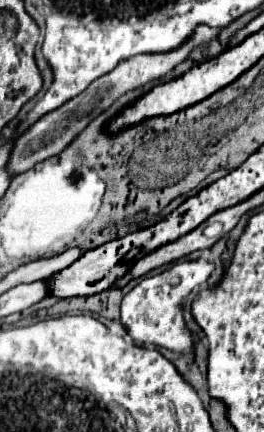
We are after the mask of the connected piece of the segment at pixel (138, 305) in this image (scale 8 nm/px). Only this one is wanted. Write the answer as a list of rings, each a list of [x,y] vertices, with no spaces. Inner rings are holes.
[[[199,258],[199,260],[179,262],[161,274],[155,274],[151,278],[143,278],[133,290],[129,290],[123,296],[123,302],[121,302],[121,324],[125,326],[127,334],[137,344],[149,342],[149,344],[163,346],[171,352],[185,356],[193,364],[193,360],[195,360],[195,334],[191,332],[191,328],[183,320],[183,300],[193,290],[201,290],[207,284],[207,280],[211,278],[213,270],[215,270],[213,262]]]

